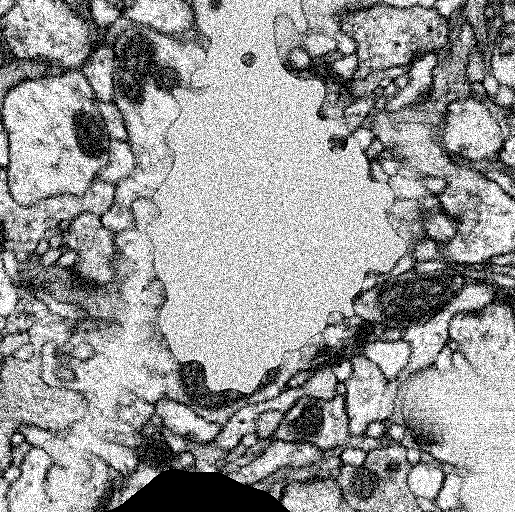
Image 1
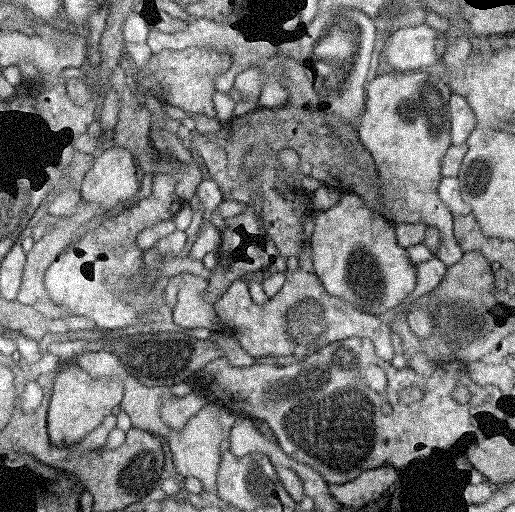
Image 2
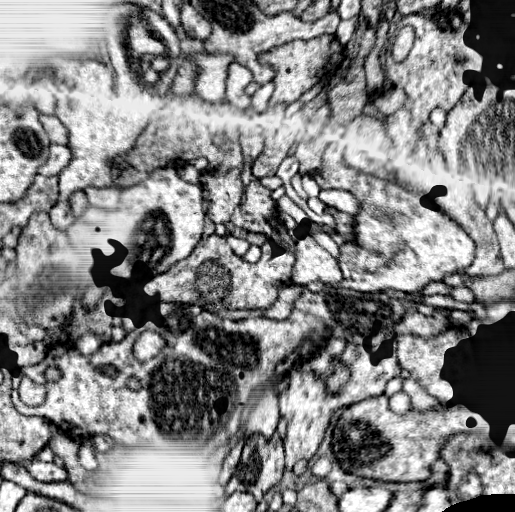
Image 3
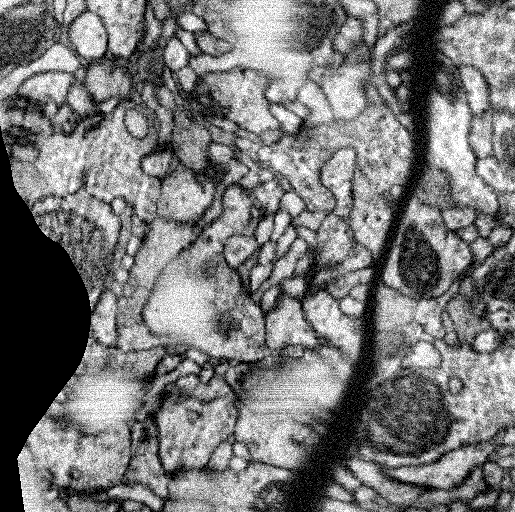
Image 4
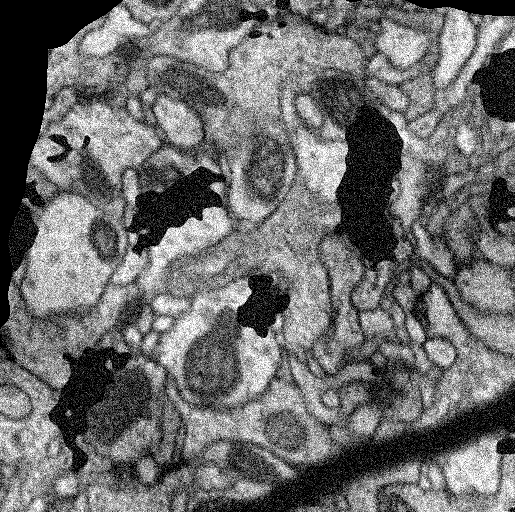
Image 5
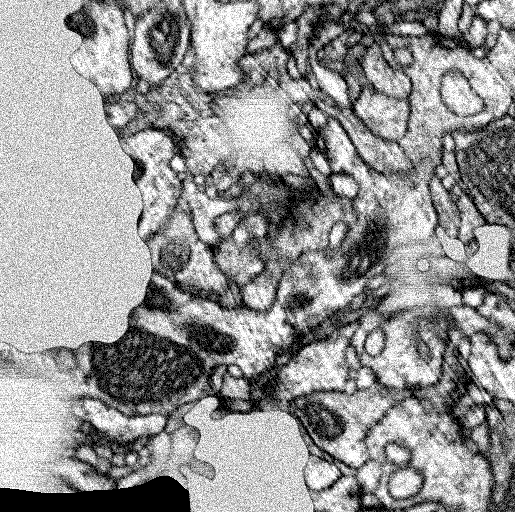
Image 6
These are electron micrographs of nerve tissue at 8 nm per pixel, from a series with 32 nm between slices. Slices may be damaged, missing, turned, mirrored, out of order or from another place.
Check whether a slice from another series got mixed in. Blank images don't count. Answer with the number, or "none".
none

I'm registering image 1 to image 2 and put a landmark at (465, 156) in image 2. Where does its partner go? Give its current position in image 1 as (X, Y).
(99, 111)

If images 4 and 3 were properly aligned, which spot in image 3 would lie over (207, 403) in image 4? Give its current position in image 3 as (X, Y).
(424, 336)

